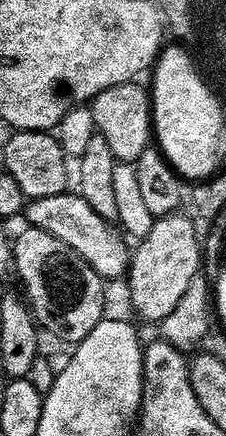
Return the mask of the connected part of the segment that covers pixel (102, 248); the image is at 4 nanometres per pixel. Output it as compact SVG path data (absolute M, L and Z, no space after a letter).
M68 190L61 194L49 194L49 198L28 199L21 216L27 219L26 223L30 227L45 230L53 234L53 238L61 238L61 242L74 250L104 281L111 282L118 276L120 279L126 273L129 267L128 241L121 235L120 229L113 226L112 221L97 214L97 210L93 210L93 206L89 206L89 202L85 202L78 191Z

